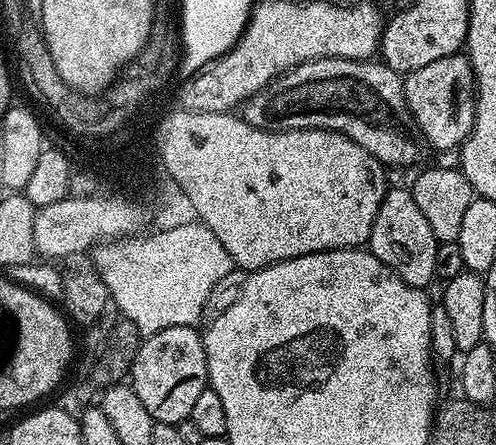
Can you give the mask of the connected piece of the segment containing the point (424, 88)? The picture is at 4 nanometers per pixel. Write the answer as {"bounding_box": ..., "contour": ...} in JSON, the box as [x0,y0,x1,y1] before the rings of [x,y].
{"bounding_box":[404,53,476,151],"contour":[[[463,53],[442,56],[442,60],[410,71],[404,78],[404,95],[415,129],[427,145],[429,142],[436,150],[452,151],[463,146],[476,119],[475,113],[464,114],[474,98],[474,79],[471,65]]]}

